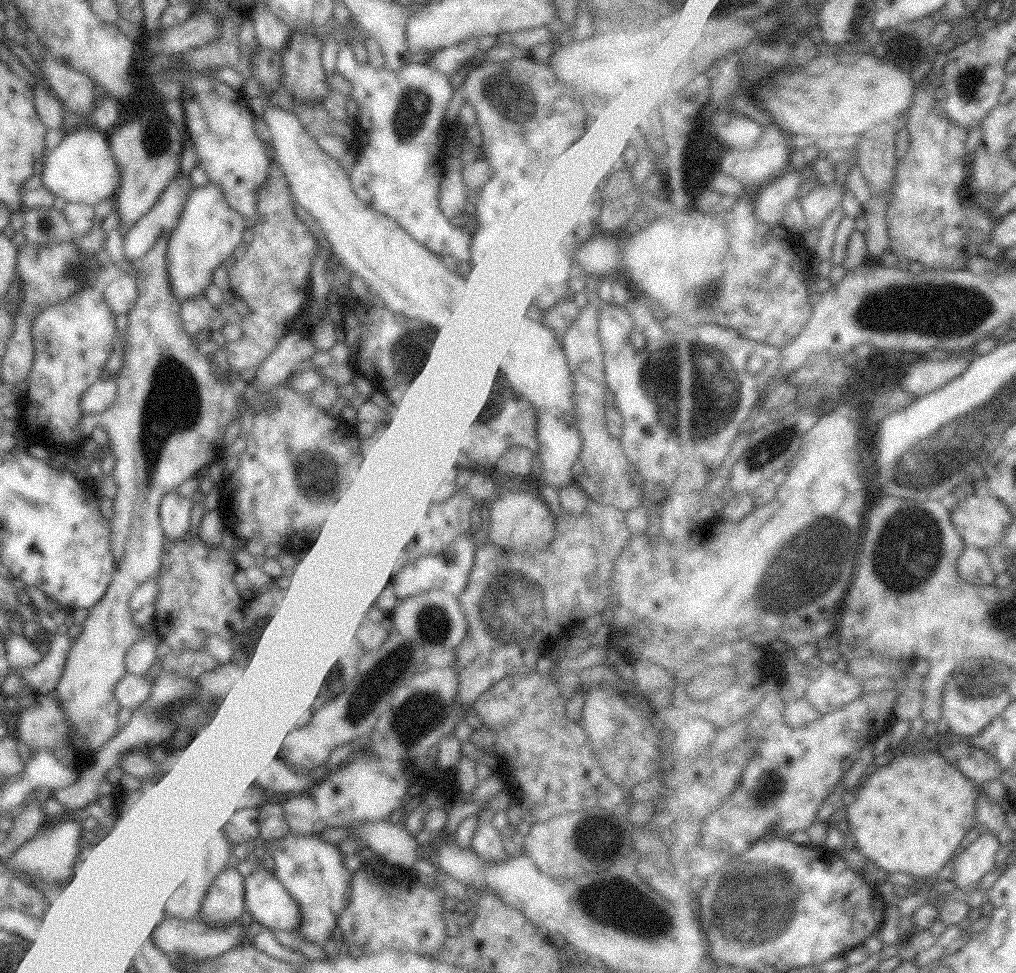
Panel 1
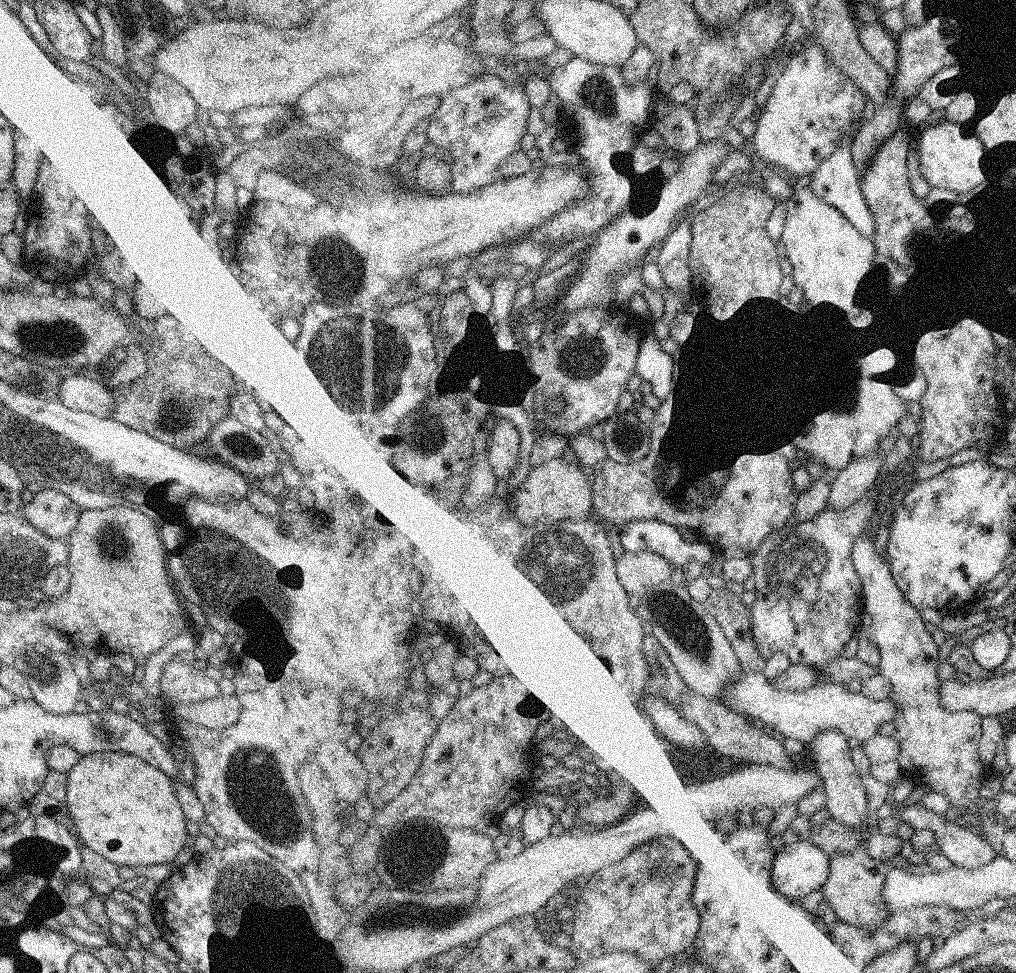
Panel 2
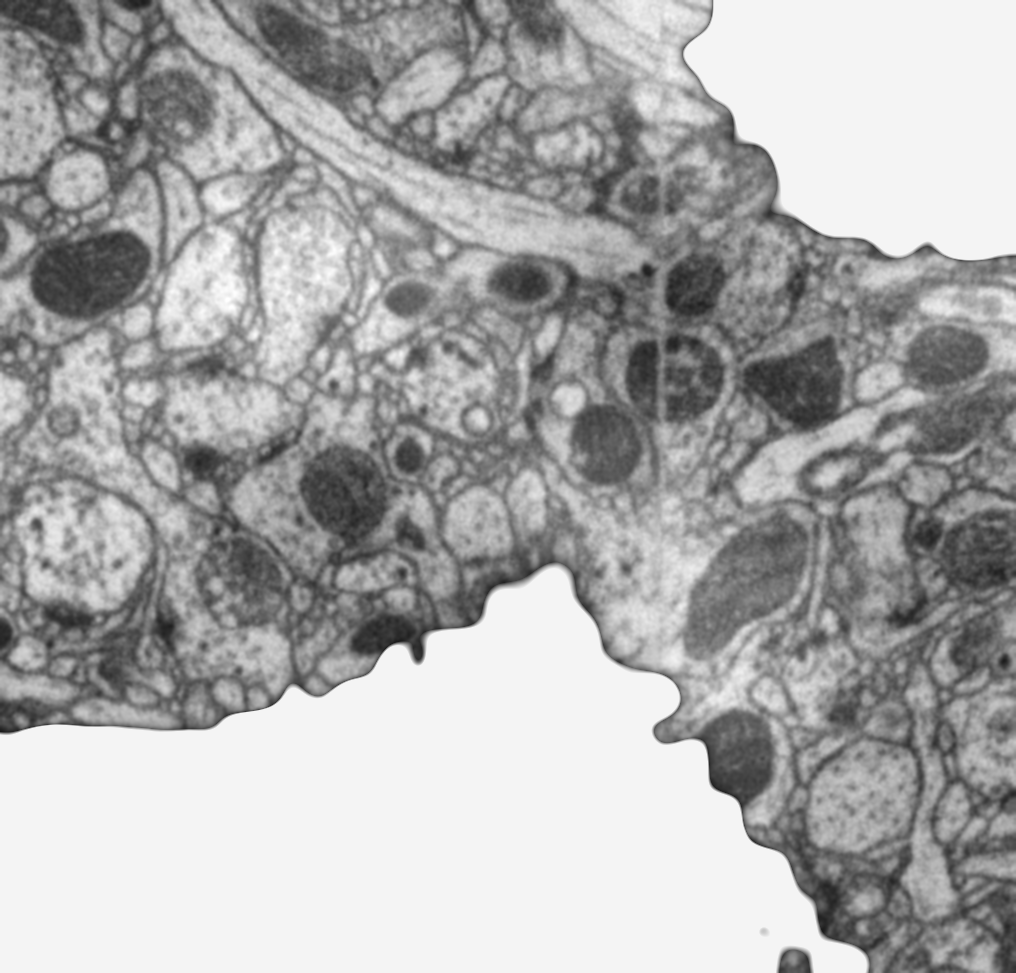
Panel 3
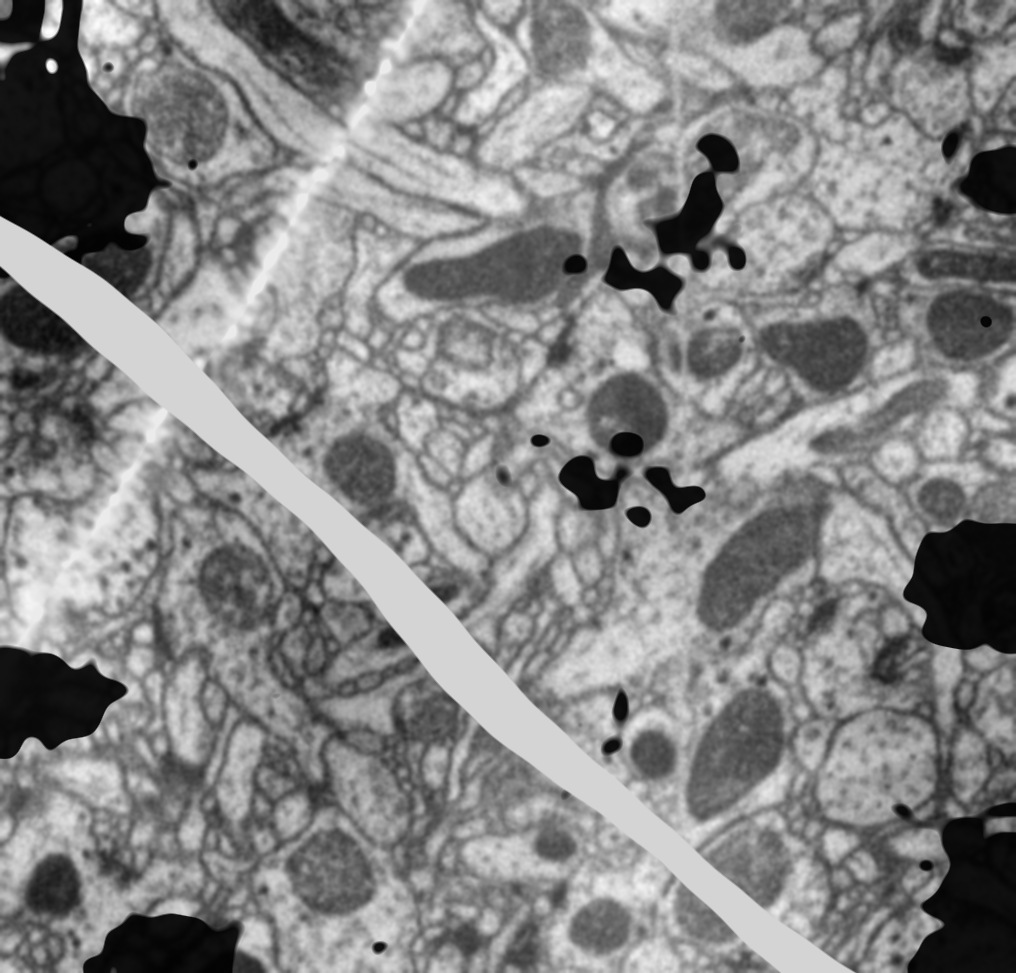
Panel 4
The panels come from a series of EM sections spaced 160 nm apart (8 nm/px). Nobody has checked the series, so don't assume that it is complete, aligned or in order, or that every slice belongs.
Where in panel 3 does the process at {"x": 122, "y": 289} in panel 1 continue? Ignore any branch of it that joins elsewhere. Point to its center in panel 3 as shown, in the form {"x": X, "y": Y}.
{"x": 137, "y": 320}

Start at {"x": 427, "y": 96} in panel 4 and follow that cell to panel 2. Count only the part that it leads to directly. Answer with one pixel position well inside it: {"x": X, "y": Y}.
{"x": 593, "y": 29}

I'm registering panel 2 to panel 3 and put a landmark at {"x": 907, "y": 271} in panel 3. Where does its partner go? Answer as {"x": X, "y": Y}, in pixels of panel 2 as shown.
{"x": 77, "y": 299}

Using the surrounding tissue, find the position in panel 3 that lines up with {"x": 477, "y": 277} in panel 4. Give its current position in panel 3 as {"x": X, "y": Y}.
{"x": 466, "y": 293}

